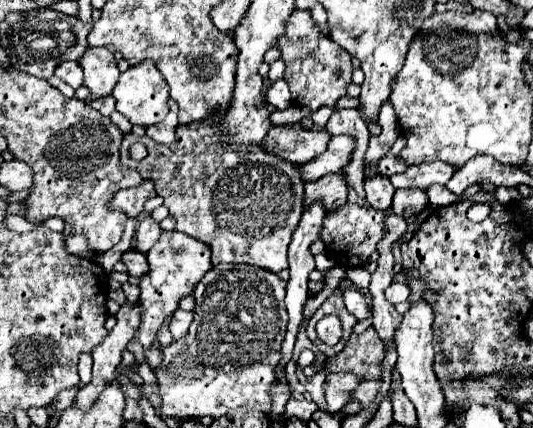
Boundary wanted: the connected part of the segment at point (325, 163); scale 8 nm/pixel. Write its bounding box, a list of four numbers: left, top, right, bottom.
[301,135,353,183]

